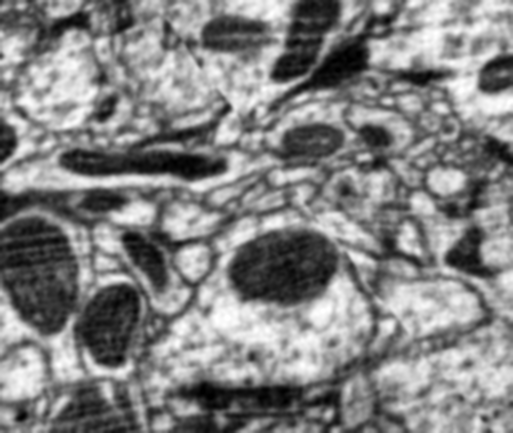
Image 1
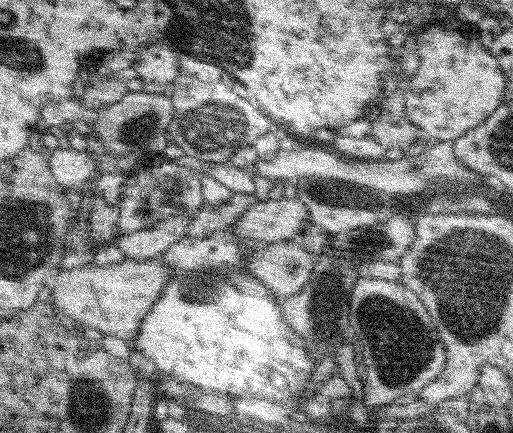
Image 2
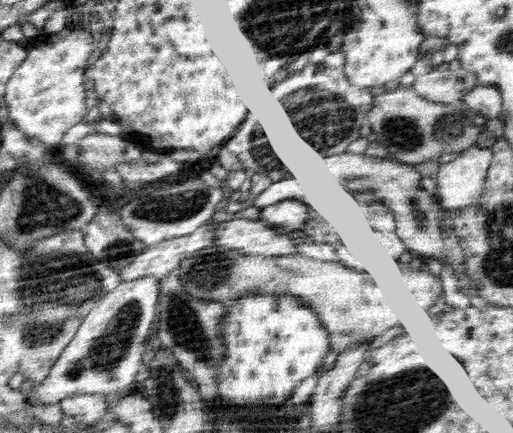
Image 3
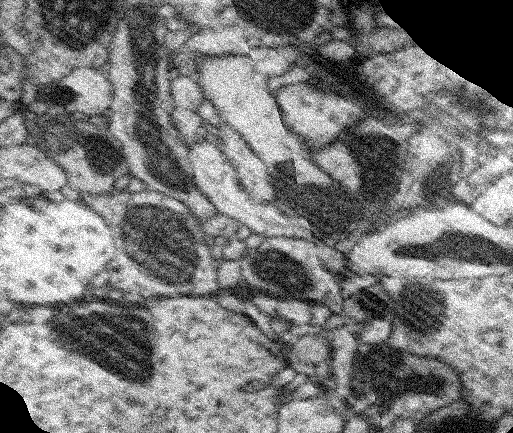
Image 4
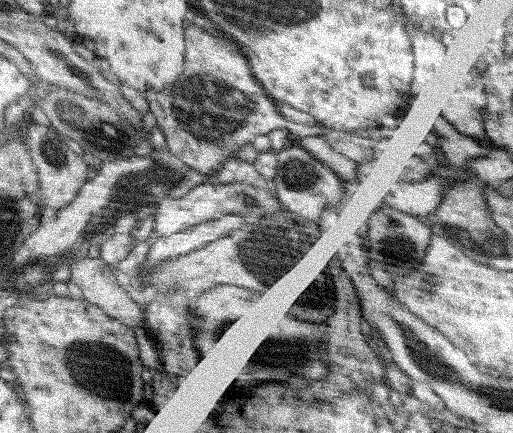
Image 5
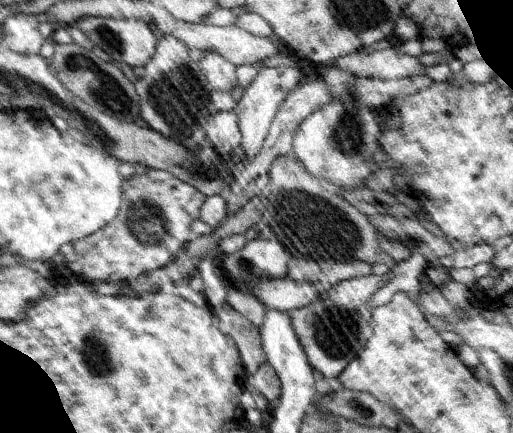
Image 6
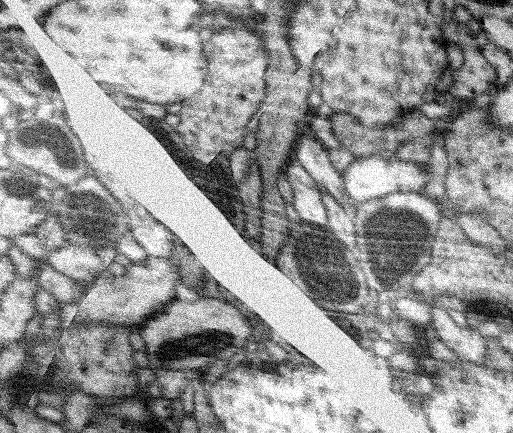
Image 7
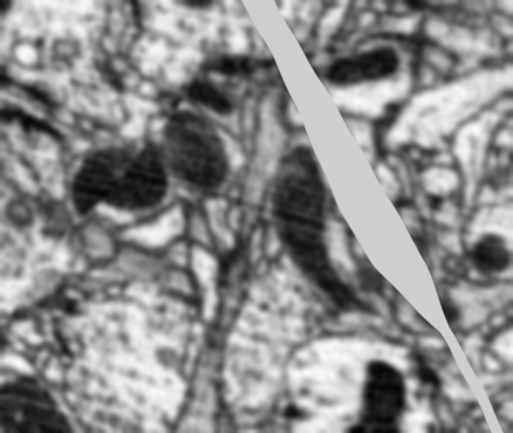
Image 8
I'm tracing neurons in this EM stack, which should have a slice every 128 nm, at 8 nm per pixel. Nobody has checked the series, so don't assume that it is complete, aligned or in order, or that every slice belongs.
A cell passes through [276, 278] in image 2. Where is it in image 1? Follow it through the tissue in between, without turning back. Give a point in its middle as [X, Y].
[192, 260]

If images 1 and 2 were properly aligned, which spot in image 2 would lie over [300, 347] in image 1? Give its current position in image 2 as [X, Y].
[191, 351]

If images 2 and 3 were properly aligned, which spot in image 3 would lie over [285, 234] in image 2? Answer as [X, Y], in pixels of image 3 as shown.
[209, 244]

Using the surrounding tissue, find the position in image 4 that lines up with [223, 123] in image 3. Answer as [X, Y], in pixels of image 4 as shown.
[196, 306]

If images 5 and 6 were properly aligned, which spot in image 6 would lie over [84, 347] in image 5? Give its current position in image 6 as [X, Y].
[324, 1]

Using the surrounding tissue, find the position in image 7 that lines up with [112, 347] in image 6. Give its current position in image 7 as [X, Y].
[323, 20]

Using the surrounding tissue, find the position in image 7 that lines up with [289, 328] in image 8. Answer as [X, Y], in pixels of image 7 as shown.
[200, 105]

